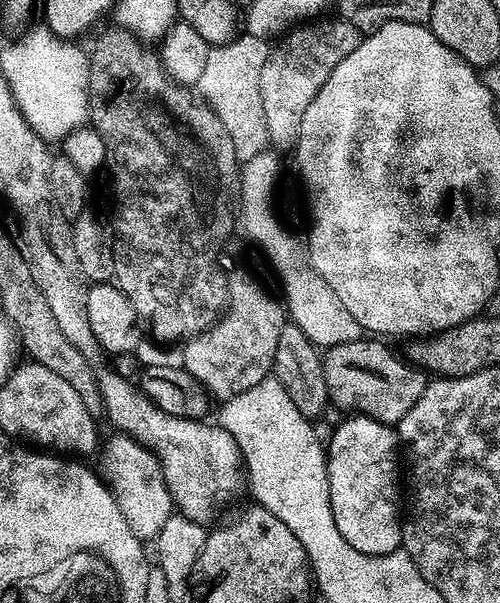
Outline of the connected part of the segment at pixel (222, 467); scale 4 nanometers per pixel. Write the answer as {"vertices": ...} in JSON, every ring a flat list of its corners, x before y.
{"vertices":[[112,368,95,371,96,388,100,394,103,413,108,413,108,418,117,426,121,435,139,442,145,450,155,455,159,463,160,472,164,477,164,484,172,497,172,505,185,518,192,522,209,524,220,514,223,506,228,506,240,493,246,490,246,471,242,465,238,444,219,424,207,426,208,422,195,418,179,418,162,412,140,389,129,379,115,373]]}

